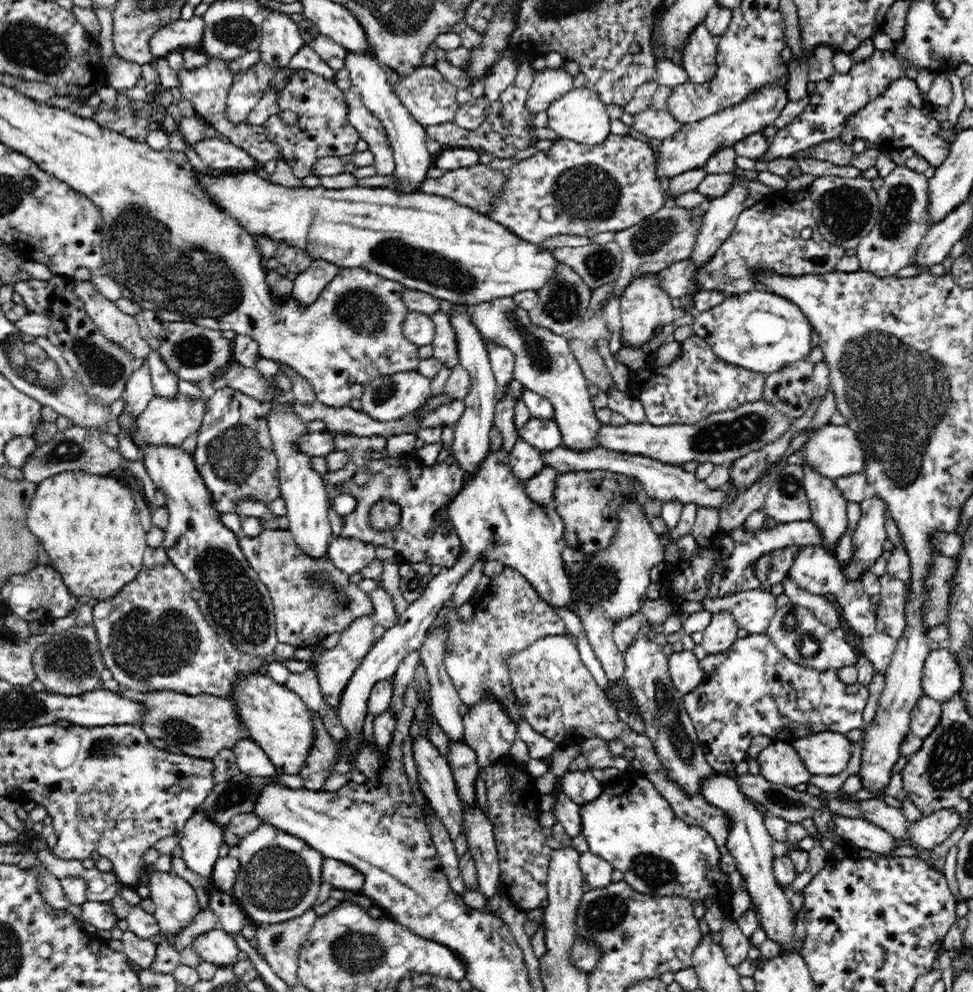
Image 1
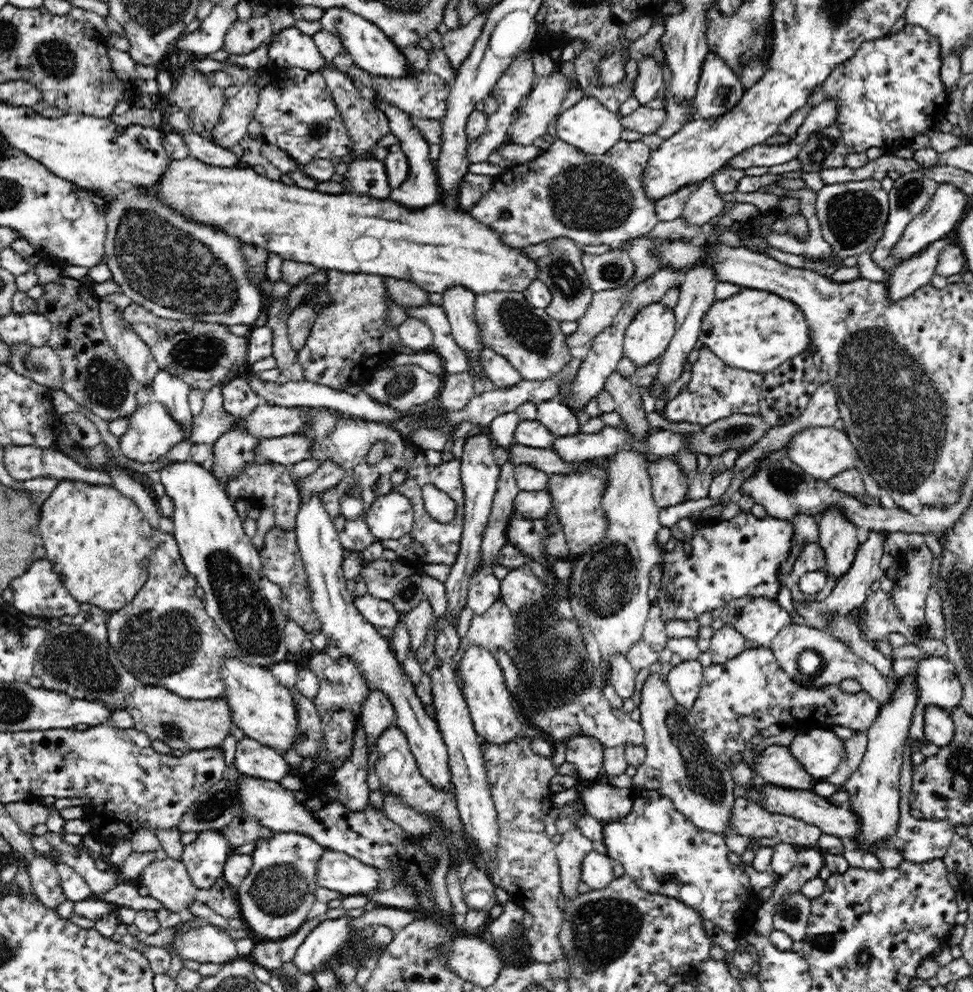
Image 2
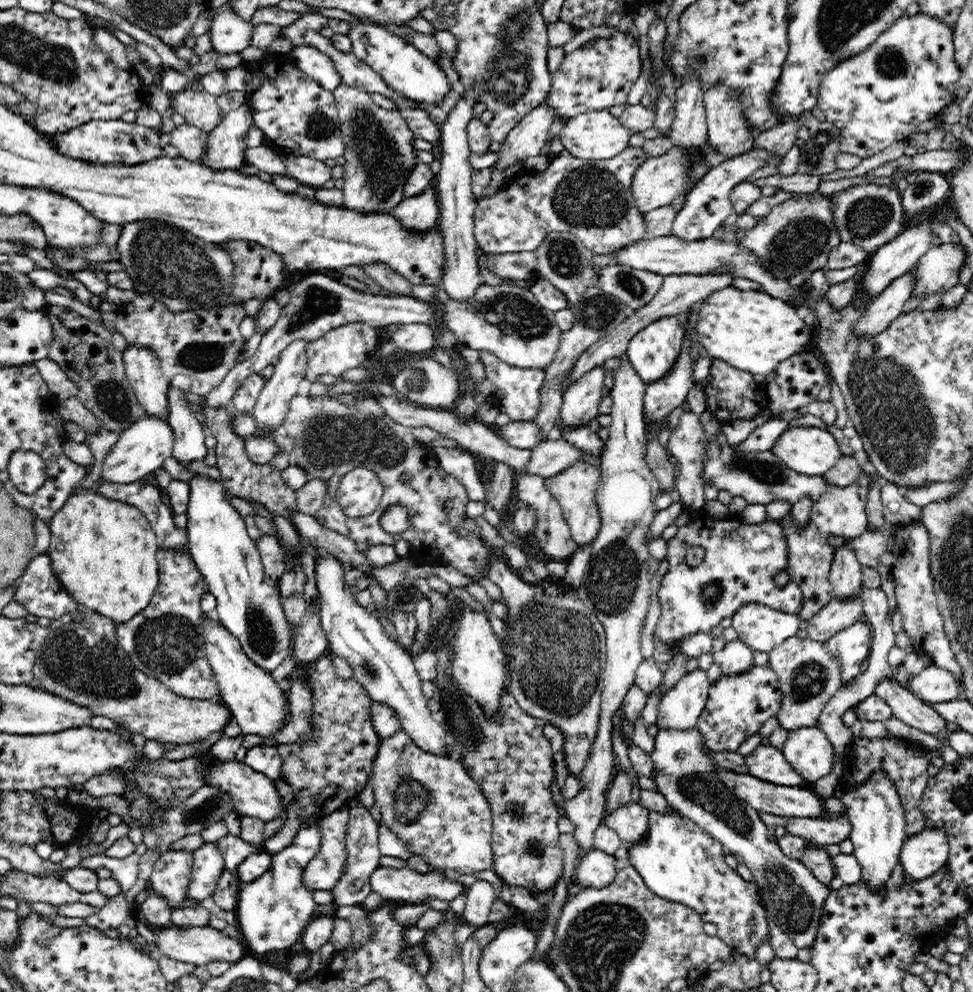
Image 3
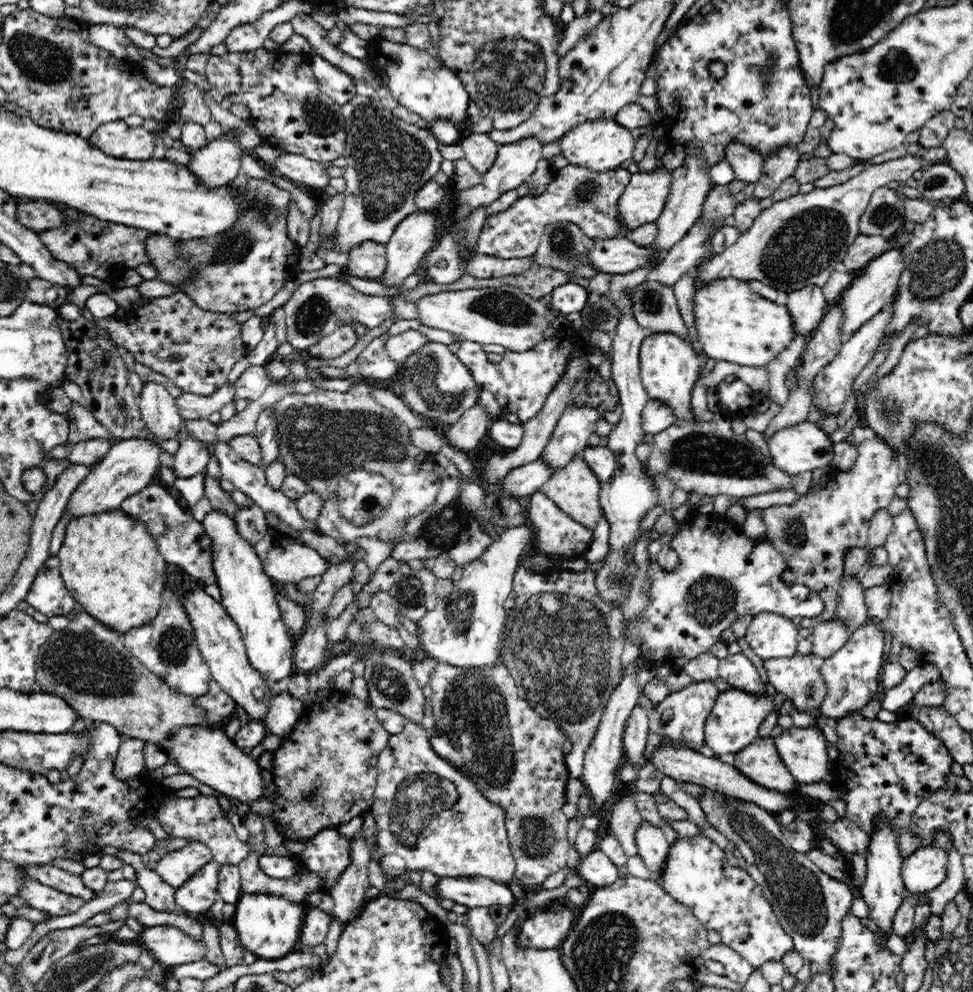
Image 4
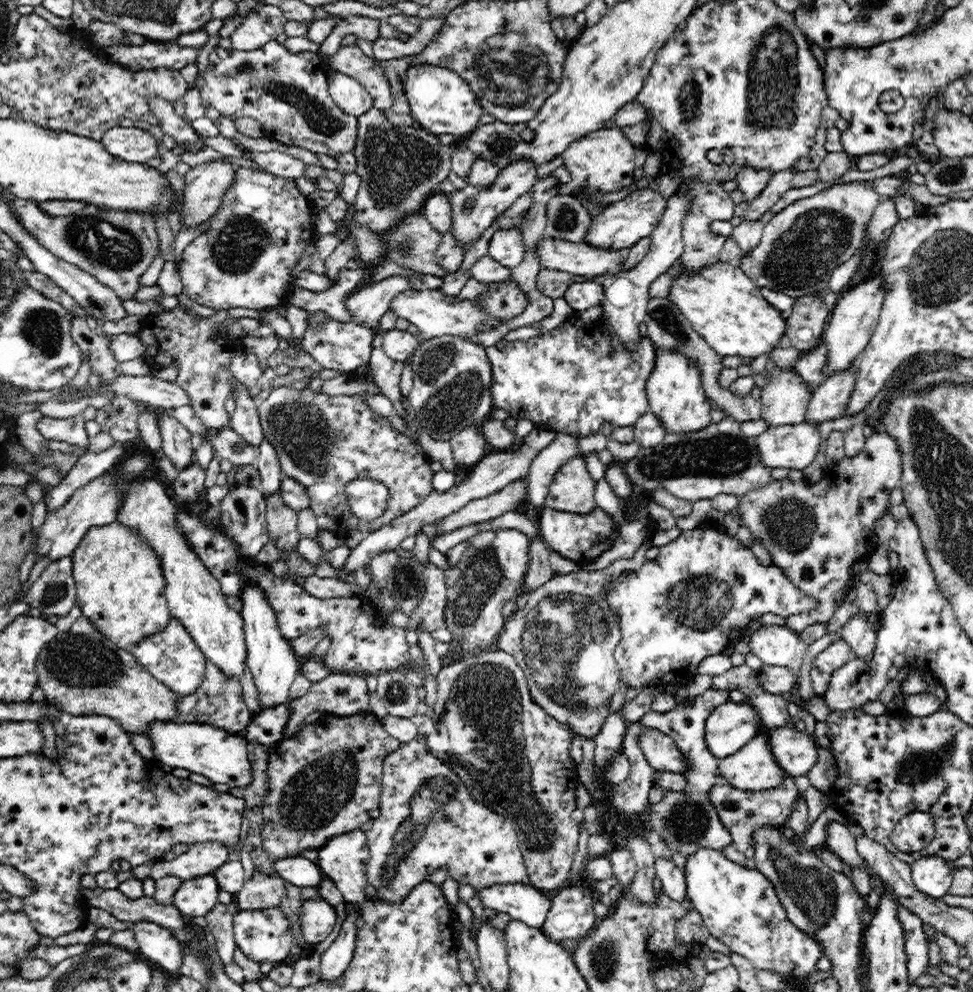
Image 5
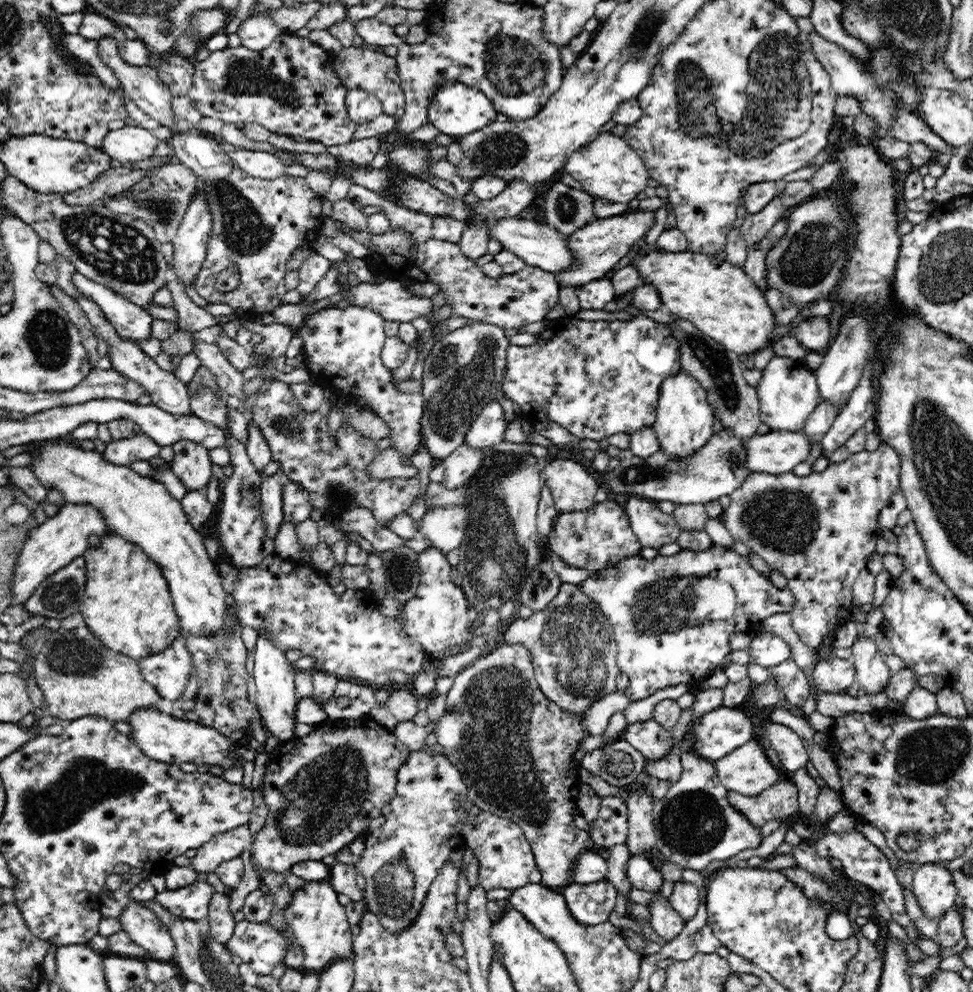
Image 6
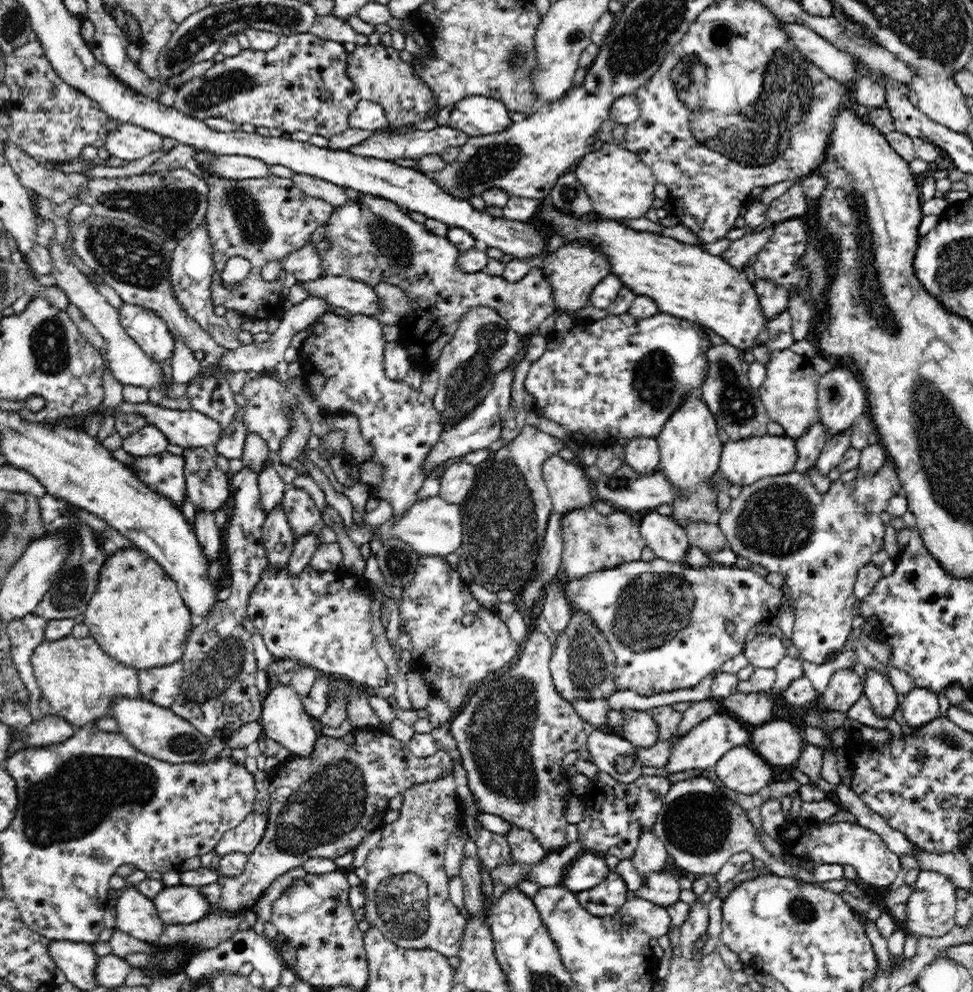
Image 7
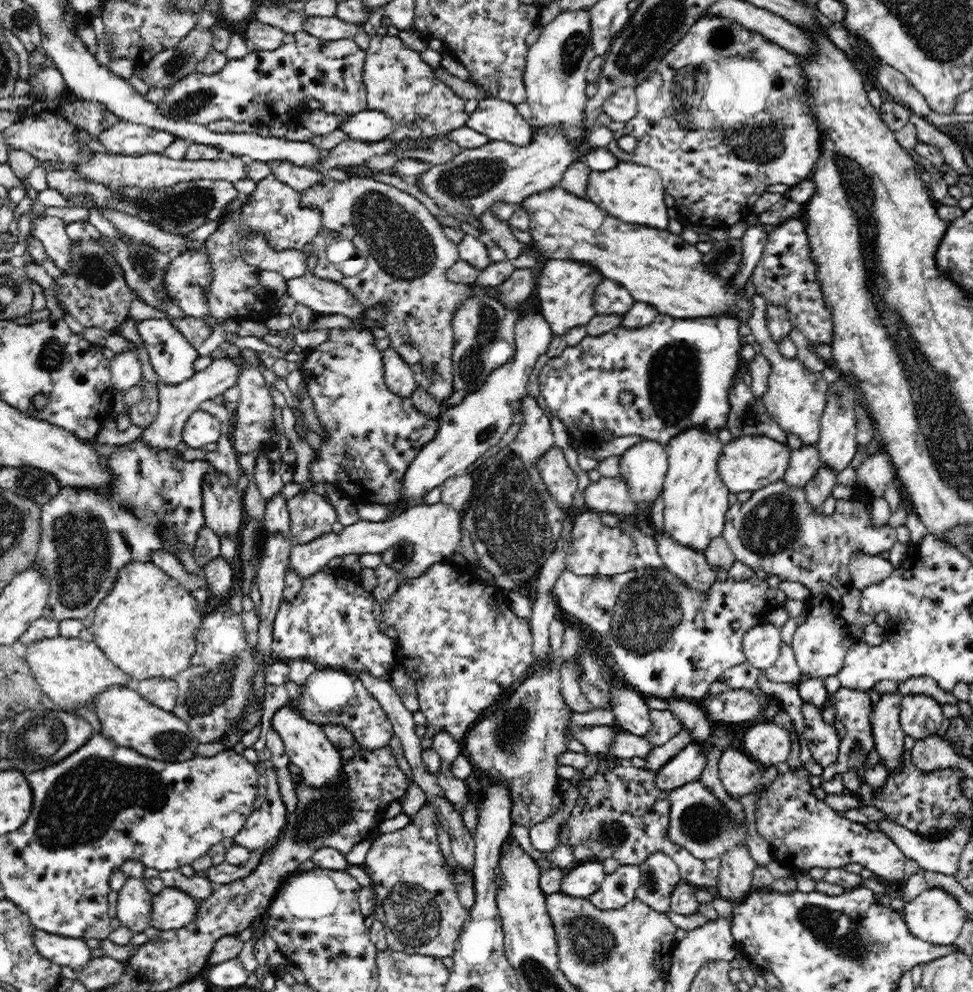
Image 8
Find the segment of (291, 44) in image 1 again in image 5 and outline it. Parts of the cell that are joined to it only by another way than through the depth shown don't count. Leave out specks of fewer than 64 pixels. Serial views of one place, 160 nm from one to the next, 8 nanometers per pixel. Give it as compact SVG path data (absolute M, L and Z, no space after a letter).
M330 69L327 89L334 102L352 117L359 117L373 107L371 94L358 80Z

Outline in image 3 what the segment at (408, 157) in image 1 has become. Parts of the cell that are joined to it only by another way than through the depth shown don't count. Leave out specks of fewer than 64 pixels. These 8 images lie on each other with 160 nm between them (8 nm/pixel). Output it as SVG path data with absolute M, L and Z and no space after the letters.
M430 183L420 194L404 197L394 208L393 216L401 221L403 228L408 228L419 236L434 230L440 218L435 183Z

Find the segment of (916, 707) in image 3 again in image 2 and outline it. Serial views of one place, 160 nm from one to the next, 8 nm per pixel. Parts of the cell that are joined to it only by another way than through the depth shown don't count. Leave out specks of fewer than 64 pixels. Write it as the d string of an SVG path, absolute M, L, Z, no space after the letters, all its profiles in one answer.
M793 620L778 631L769 647L780 667L790 675L795 684L798 682L803 686L826 688L826 686L840 685L844 678L855 678L865 692L868 692L881 706L892 700L894 688L886 677L873 664L853 653L848 645L833 637L827 630L808 625L808 622L798 624Z

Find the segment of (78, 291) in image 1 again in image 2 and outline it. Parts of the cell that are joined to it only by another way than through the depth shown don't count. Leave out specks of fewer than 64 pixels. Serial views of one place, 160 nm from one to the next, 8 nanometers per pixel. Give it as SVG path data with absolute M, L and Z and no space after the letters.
M100 298L99 313L101 327L106 339L120 361L126 365L130 375L140 387L151 387L159 366L150 348L123 319L123 309Z

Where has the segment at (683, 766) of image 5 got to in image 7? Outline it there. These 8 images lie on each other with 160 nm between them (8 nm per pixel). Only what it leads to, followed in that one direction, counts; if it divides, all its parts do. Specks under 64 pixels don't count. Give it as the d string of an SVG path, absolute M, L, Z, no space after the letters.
M624 709L622 712L625 720L618 733L625 740L630 741L633 746L638 749L646 749L661 741L657 723L649 716L648 712L632 709Z

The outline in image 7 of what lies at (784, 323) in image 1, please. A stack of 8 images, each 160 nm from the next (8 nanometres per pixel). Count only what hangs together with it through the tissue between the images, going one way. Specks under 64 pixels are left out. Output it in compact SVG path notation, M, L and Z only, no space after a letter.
M548 198L540 205L542 206L539 206L533 222L538 227L544 228L549 237L561 235L565 239L565 244L572 244L574 240L583 240L600 248L610 261L611 274L618 276L623 285L636 293L636 296L644 295L654 300L660 313L710 328L724 338L727 344L742 352L751 351L757 346L756 338L762 329L766 328L767 322L758 295L743 270L733 268L721 256L712 256L696 245L684 244L660 234L634 231L616 220L595 218L594 214L586 217L572 217L570 213L562 213L554 209Z

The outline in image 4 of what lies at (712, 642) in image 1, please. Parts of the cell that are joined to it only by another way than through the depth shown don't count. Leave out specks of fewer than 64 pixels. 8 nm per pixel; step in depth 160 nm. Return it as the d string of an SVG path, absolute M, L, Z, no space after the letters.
M743 653L729 654L719 660L718 677L726 680L729 687L743 690L755 696L764 696L766 686L754 662Z

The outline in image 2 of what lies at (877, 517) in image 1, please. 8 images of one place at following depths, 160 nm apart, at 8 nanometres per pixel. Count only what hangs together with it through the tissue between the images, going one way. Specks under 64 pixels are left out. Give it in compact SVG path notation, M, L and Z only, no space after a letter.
M869 530L867 536L860 539L859 545L855 554L854 562L850 565L845 575L842 575L838 580L835 580L833 591L822 602L800 603L792 598L794 613L798 617L802 617L808 625L812 625L818 629L826 630L829 622L827 618L832 615L848 615L851 610L858 608L865 600L870 592L870 585L878 580L884 572L880 568L880 562L883 554L886 552L884 531Z

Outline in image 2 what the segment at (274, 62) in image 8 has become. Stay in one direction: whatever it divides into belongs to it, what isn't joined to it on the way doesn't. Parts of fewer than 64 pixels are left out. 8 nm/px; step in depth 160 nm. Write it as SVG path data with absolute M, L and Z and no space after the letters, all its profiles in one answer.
M267 65L262 69L268 75L268 80L260 90L255 118L262 125L262 135L267 144L286 151L297 164L351 154L352 139L319 71L275 65Z

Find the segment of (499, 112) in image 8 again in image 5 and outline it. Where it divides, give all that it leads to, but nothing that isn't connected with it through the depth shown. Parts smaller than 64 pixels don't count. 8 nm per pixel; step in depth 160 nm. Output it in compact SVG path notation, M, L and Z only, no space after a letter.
M431 64L407 67L402 76L403 92L410 105L411 114L418 125L428 132L439 134L454 134L468 136L476 130L484 109L470 85L456 72Z

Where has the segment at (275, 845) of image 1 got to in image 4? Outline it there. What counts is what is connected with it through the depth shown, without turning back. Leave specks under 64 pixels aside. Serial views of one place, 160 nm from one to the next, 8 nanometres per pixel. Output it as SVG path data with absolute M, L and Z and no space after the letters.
M241 893L235 905L237 907L231 923L246 951L255 954L258 959L266 960L281 959L293 952L309 907L306 902L294 903L272 893Z

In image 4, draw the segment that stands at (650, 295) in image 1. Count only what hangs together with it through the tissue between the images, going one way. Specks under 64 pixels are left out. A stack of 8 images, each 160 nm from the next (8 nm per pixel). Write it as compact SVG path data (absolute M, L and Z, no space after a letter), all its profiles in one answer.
M648 332L640 346L640 351L641 381L649 398L668 403L678 423L693 419L690 410L690 393L697 378L701 375L699 372L704 371L708 356L694 353L687 340L671 332Z

